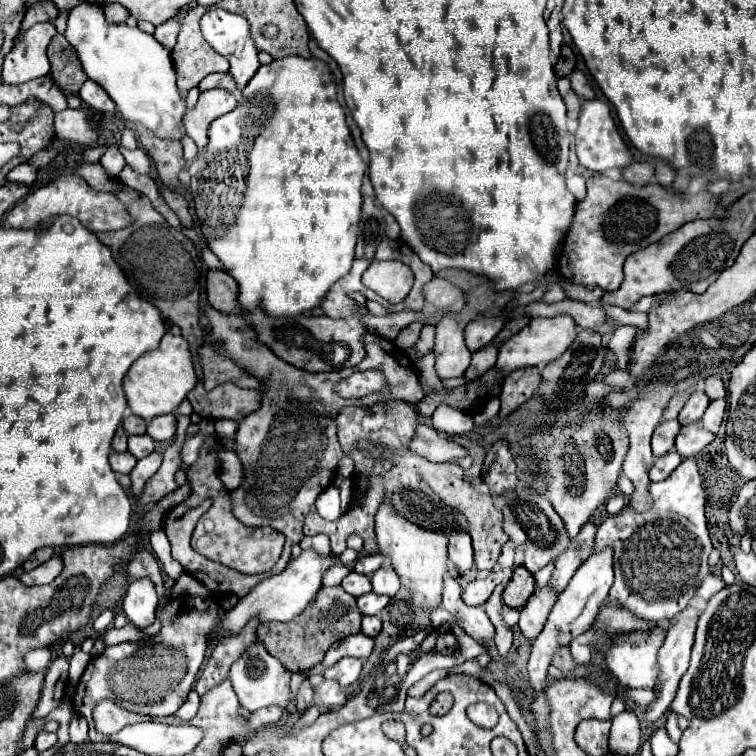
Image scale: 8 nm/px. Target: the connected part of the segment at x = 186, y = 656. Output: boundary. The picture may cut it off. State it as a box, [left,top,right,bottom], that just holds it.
[75,596,221,742]

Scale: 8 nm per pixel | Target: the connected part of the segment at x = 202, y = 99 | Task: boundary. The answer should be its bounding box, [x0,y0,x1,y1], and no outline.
[185,90,237,154]

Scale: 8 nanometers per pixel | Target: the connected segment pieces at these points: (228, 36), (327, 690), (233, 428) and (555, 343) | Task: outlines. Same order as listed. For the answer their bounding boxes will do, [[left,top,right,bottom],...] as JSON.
[[201,8,261,90],[315,680,347,708],[215,420,237,438],[497,316,577,374]]

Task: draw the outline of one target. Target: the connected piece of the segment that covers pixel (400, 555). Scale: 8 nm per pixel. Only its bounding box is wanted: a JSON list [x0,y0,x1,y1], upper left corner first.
[375,498,447,610]

